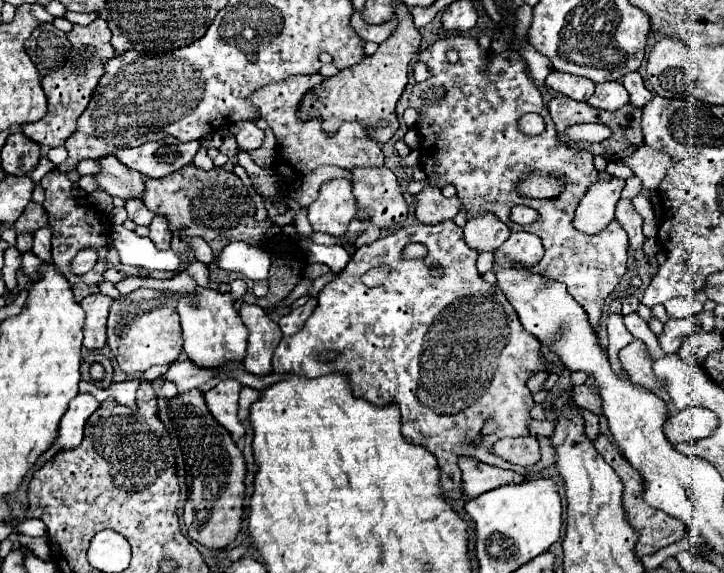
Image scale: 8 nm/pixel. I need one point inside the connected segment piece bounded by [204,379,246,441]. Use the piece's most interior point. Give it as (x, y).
(222, 400)

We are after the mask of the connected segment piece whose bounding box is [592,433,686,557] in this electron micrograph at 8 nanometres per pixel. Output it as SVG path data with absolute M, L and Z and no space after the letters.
M598 435L594 441L594 447L598 449L598 451L604 451L604 461L612 467L612 469L616 469L616 473L618 473L618 477L622 479L622 483L624 483L624 509L626 509L626 519L630 521L630 525L634 527L634 531L638 533L638 543L636 543L636 555L638 557L644 557L644 555L652 555L652 553L656 553L658 549L662 549L662 547L666 547L666 545L670 545L670 543L674 543L674 541L678 541L682 535L684 535L684 523L682 521L676 521L674 517L670 517L668 513L664 513L664 511L660 511L660 509L652 509L648 503L644 503L642 501L642 481L640 481L640 475L628 465L628 461L616 451L616 447L610 443L610 439L606 437L606 435Z

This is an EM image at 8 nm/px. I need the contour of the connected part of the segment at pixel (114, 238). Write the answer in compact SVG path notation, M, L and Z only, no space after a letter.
M114 225L108 235L108 245L114 247L120 255L120 263L124 265L138 265L148 271L158 269L158 271L176 271L180 267L186 267L196 261L192 245L186 245L184 255L174 253L172 249L160 251L148 237L140 237L134 231Z

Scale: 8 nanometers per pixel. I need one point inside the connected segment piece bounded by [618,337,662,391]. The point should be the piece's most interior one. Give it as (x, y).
(634, 358)

